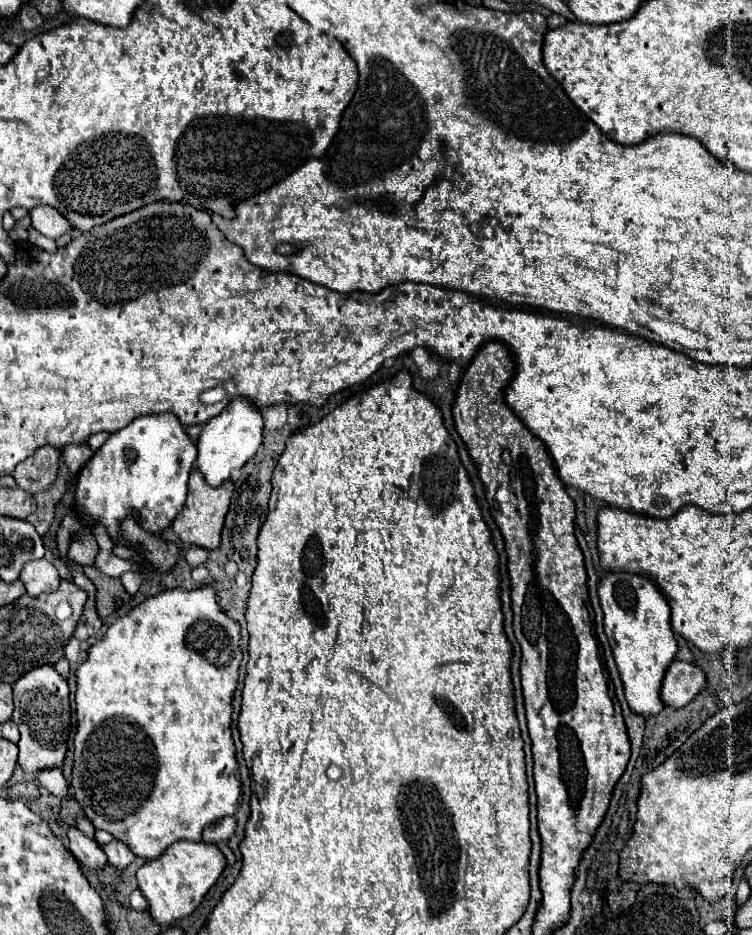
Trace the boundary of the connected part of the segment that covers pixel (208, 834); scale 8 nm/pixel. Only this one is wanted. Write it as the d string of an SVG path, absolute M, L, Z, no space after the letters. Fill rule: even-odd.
M227 816L227 818L221 818L217 820L217 824L211 824L209 828L205 828L203 832L203 842L207 844L219 844L219 842L227 842L233 832L235 832L235 818L233 816Z

